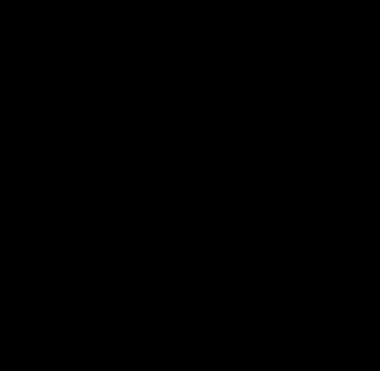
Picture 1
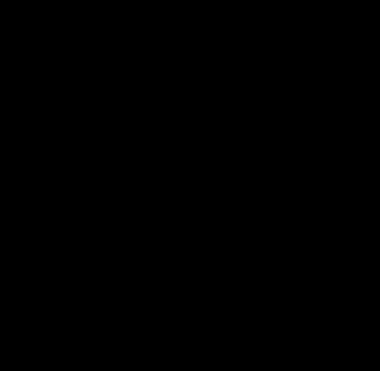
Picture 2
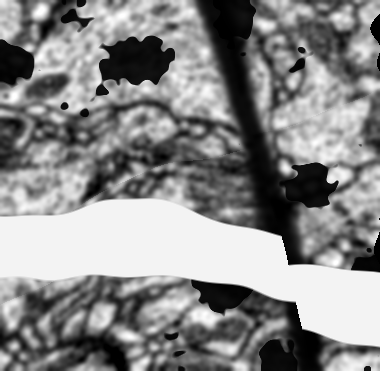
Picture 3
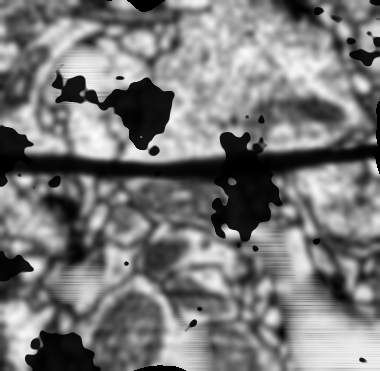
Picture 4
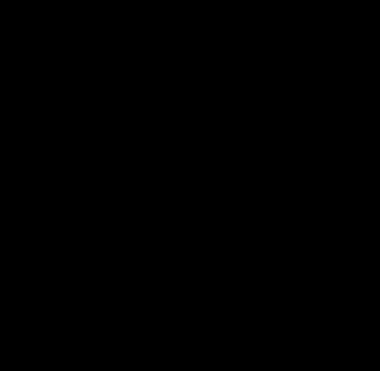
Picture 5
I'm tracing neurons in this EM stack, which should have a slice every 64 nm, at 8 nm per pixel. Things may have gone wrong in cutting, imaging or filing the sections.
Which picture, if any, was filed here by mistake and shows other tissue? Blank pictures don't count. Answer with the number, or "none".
none

